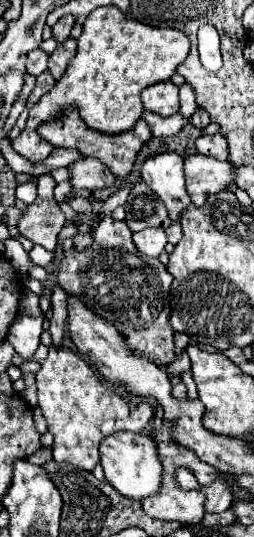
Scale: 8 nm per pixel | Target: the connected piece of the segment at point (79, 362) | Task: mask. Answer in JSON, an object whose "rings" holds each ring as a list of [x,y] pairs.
{"rings":[[[52,345],[40,365],[36,373],[38,407],[48,421],[48,431],[54,435],[52,453],[58,463],[66,461],[78,469],[92,471],[100,463],[98,447],[106,435],[116,431],[140,433],[148,427],[154,415],[152,405],[142,399],[124,399],[72,349]]]}

